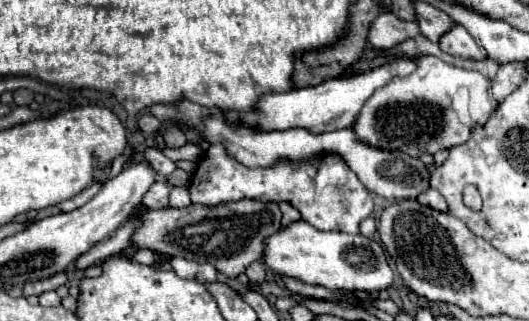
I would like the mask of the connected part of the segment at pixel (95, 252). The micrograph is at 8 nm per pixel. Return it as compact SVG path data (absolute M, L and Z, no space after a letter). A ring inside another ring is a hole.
M131 217L127 222L120 227L115 235L109 240L97 243L88 252L80 256L75 267L78 270L85 270L91 265L104 262L107 258L120 254L130 244L130 238L141 221L138 217Z

